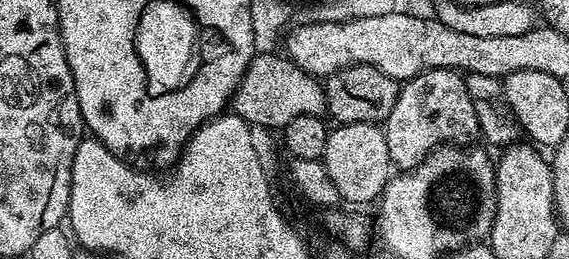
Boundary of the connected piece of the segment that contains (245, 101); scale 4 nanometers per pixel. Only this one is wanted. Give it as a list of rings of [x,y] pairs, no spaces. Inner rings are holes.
[[[277,51],[259,52],[246,67],[238,89],[234,91],[232,112],[255,129],[281,130],[300,115],[321,117],[326,112],[326,90],[315,77],[300,70],[300,66],[296,66],[285,55]]]

